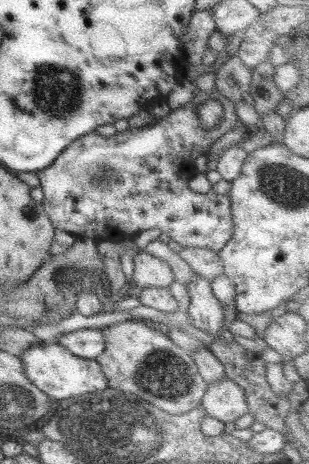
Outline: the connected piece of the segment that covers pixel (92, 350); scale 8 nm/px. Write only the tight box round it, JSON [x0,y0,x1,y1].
[58,329,106,360]

